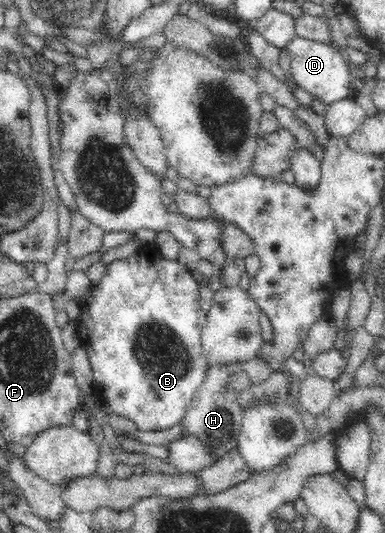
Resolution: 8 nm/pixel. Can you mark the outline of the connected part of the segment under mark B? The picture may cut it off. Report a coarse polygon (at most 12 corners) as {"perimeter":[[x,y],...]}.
{"perimeter":[[156,243],[79,299],[93,393],[170,429],[207,375],[199,284]]}

